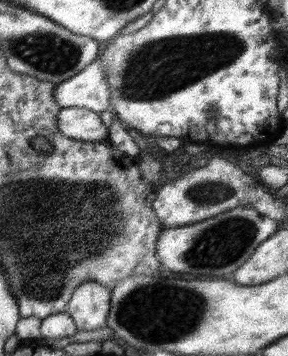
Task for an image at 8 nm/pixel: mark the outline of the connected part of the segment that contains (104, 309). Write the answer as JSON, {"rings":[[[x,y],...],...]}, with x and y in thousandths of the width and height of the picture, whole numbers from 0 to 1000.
{"rings":[[[295,789],[260,809],[226,876],[274,930],[323,930],[372,916],[382,815],[337,789]]]}

